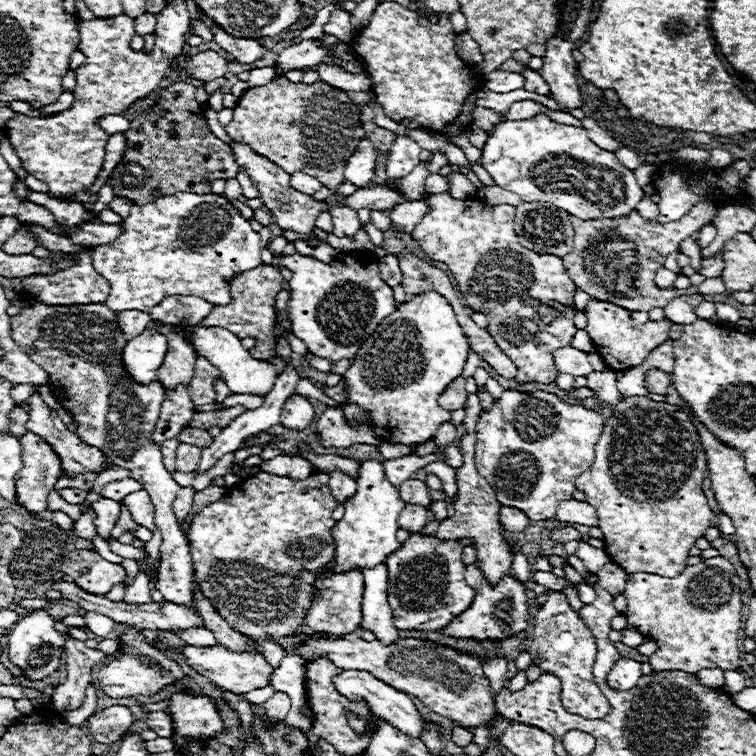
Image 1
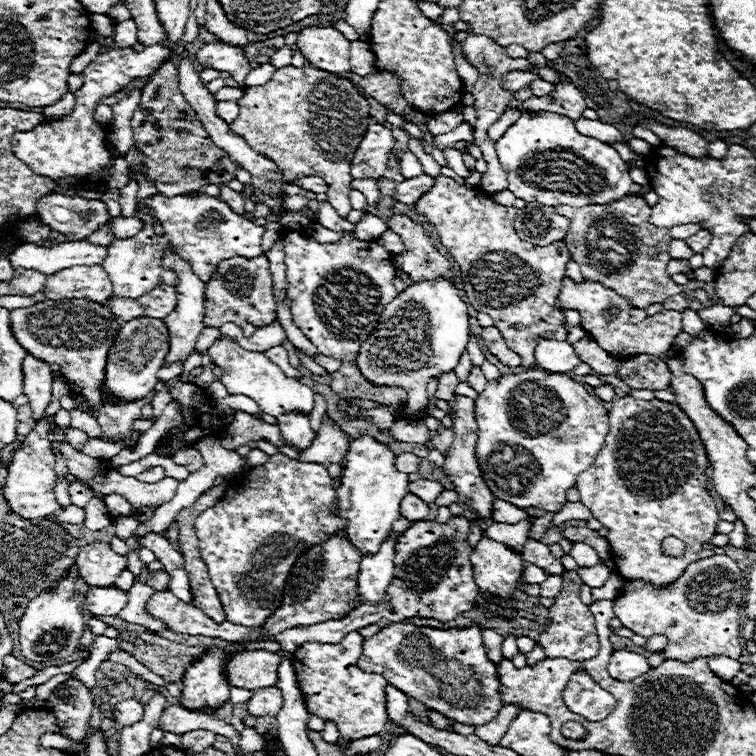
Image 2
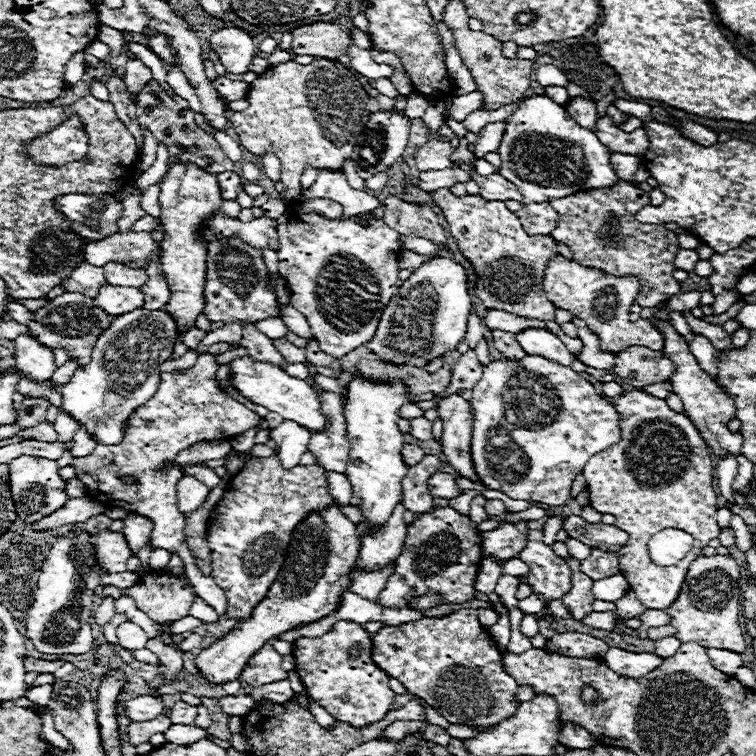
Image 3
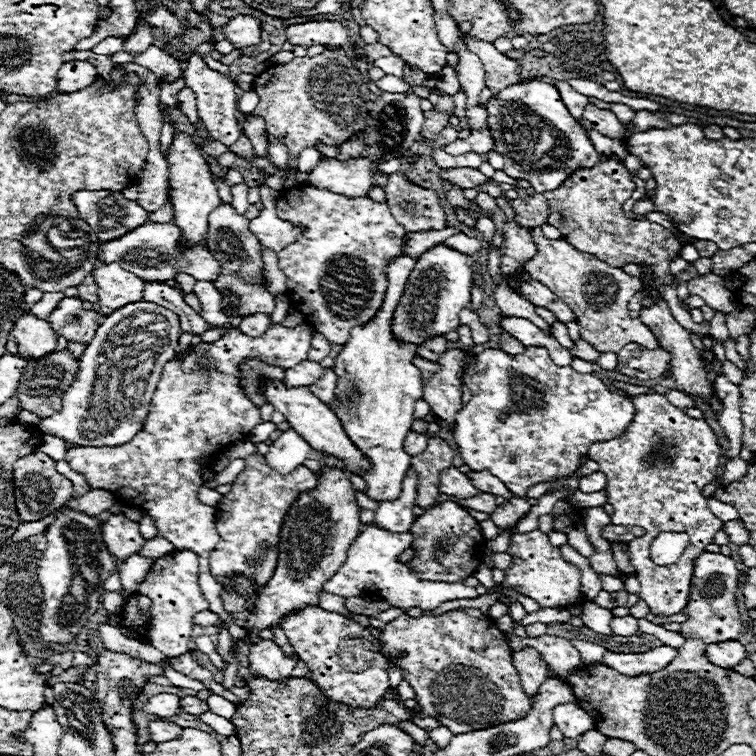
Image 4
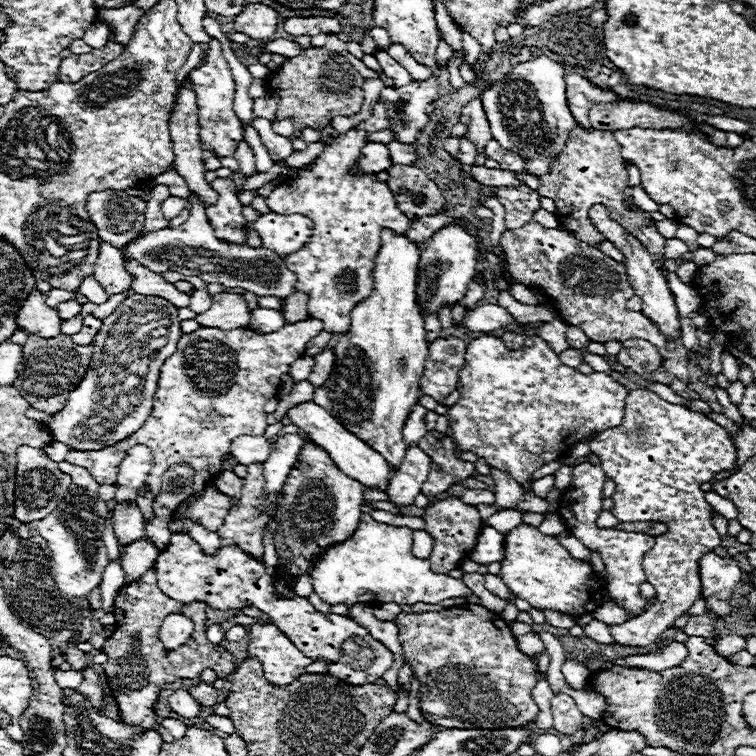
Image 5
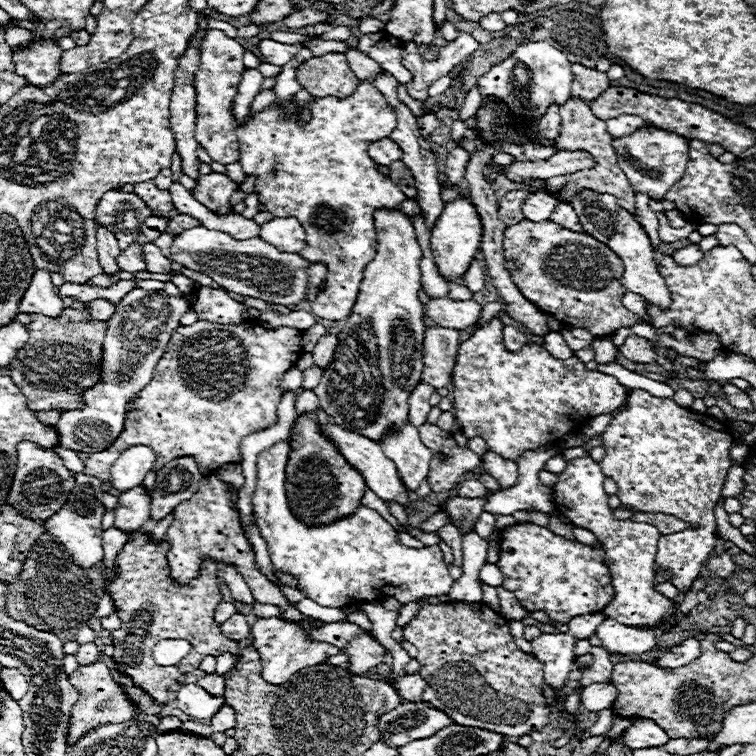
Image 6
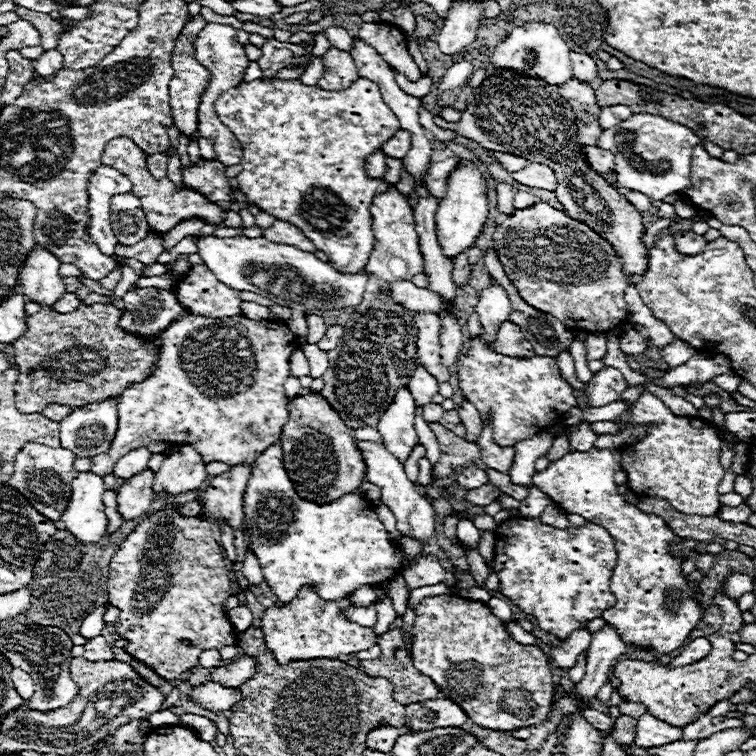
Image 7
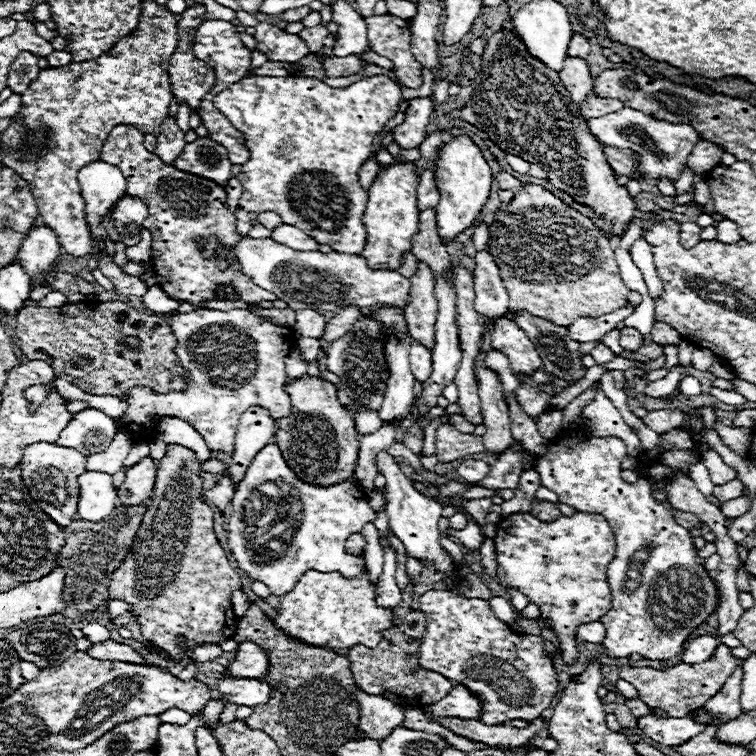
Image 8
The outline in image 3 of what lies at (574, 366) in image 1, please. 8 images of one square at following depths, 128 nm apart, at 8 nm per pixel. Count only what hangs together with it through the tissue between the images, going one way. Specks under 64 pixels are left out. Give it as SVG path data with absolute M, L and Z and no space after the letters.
M526 328L514 334L516 340L520 340L520 346L526 354L540 354L556 364L570 366L574 362L574 356L566 350L566 346L560 342L558 336L540 330L540 328Z

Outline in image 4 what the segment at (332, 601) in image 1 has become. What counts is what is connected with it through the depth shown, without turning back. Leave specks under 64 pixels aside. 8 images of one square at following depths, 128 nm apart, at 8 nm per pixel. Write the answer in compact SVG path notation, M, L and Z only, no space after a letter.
M322 466L318 488L300 494L284 516L276 570L260 590L256 608L248 618L246 628L250 638L258 638L258 630L262 628L280 626L280 616L284 616L284 612L294 612L296 608L304 608L304 604L318 604L322 584L332 578L340 564L344 564L354 536L360 534L362 522L358 514L360 506L356 502L356 490L348 476L340 468Z

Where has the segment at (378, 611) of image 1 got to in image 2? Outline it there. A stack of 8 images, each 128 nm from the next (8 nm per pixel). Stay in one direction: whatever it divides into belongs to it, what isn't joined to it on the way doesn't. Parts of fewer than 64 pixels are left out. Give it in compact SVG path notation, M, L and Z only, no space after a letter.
M390 530L380 550L374 556L366 554L362 558L358 574L358 594L364 602L380 600L380 596L384 596L384 588L388 588L388 584L392 582L398 536L400 536L398 532Z

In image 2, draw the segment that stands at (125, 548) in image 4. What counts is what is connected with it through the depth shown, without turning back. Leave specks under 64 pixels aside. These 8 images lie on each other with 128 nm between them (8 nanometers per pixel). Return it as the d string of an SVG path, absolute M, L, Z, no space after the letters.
M94 542L80 548L76 558L78 572L90 586L114 584L120 572L126 570L126 564L128 564L126 556L116 554L106 542Z

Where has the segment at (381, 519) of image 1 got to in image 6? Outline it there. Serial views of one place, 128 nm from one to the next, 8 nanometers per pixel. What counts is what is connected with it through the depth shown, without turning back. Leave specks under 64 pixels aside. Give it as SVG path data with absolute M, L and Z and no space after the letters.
M380 208L374 212L374 224L378 232L376 258L364 270L356 304L348 316L348 322L338 334L340 344L336 346L336 352L328 362L324 376L320 378L320 384L314 388L314 392L320 398L320 408L328 416L332 416L338 426L348 428L350 432L360 432L362 436L368 436L370 440L378 442L380 436L384 434L384 428L392 424L400 428L400 424L404 424L404 418L408 416L410 392L422 380L424 362L420 348L424 342L426 326L422 320L422 304L418 300L418 290L422 286L420 282L422 248L418 244L410 218L400 210Z

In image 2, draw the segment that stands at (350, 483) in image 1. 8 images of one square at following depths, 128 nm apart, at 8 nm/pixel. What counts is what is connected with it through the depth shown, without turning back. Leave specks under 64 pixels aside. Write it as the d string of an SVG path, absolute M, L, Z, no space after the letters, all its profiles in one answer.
M324 414L322 428L318 430L312 446L300 452L300 462L318 462L328 468L332 478L340 478L344 466L340 464L348 450L348 438L334 418Z

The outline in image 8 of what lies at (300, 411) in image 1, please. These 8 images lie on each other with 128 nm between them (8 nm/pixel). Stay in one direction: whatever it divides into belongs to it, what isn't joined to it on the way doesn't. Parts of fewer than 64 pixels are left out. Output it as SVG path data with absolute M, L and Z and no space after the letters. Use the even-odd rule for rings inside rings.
M268 444L256 454L256 458L248 466L244 478L240 480L230 506L232 506L232 516L228 522L228 550L230 550L232 558L246 572L246 576L250 576L252 580L264 582L270 588L270 592L276 596L288 594L306 570L342 572L342 576L352 578L352 576L358 576L358 572L364 566L362 558L348 556L344 550L346 538L352 532L360 532L366 522L376 520L376 512L364 500L364 492L360 490L360 486L354 480L344 480L344 482L338 482L334 486L304 484L288 468L288 464L286 464L286 460L284 460L284 456L276 444ZM280 522L284 522L282 534L276 532L276 536L272 536L272 538L262 538L270 530L274 534L274 530Z

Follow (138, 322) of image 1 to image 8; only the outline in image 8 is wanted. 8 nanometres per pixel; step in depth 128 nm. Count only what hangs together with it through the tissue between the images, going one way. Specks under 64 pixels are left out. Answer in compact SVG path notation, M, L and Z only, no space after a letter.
M102 160L86 164L78 172L78 182L82 188L82 198L86 202L86 220L94 238L104 238L106 230L98 226L100 218L108 214L112 204L124 194L124 176L112 164Z

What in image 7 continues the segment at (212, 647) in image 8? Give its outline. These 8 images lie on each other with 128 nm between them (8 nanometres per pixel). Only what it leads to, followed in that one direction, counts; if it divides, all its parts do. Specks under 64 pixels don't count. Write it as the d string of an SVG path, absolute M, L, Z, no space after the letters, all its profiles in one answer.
M218 650L200 654L200 666L204 666L204 668L218 668L220 664L222 664L222 656L220 656Z

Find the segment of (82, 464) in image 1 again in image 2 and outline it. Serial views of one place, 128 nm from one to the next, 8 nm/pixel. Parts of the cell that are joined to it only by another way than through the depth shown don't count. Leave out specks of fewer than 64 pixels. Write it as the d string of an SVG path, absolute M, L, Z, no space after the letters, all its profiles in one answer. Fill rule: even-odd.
M26 354L22 362L22 372L24 372L24 394L30 400L28 402L30 408L36 412L36 420L40 420L52 396L50 386L54 380L54 372L50 370L48 362L42 362L32 354ZM70 428L70 430L66 432L66 442L68 442L68 444L72 444L76 450L78 450L86 440L88 440L88 436L86 436L84 432L76 430L76 428Z

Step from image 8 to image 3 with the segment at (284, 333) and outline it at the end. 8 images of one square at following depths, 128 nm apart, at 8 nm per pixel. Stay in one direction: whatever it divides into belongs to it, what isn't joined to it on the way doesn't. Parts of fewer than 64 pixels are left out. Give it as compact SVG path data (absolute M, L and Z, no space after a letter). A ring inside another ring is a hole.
M278 338L278 340L272 340L274 348L282 354L282 358L290 364L294 362L306 362L306 348L298 348L294 344L290 344L286 338ZM200 354L196 364L192 368L186 368L182 374L172 374L172 372L164 372L158 392L152 400L148 400L148 404L144 404L144 408L138 408L132 416L130 416L130 424L128 424L128 432L124 436L124 442L116 444L116 446L96 446L92 454L84 456L84 458L72 458L72 466L76 470L76 478L80 482L84 482L84 486L88 488L88 492L106 502L108 506L118 506L124 508L128 512L138 512L142 516L148 516L154 522L152 534L150 534L150 544L154 548L164 548L172 554L178 554L186 566L186 574L192 580L192 586L196 588L196 594L208 604L212 606L220 616L226 616L226 596L224 590L214 582L214 578L204 576L196 564L194 554L190 552L188 544L186 544L186 536L184 536L184 526L186 526L186 514L178 510L178 496L176 496L176 484L178 480L184 476L180 466L172 466L172 468L164 468L166 462L174 462L174 458L178 456L178 452L204 442L204 440L230 440L234 436L240 436L242 432L250 430L252 426L256 426L260 422L260 416L252 410L248 410L244 404L234 402L218 384L216 380L216 372L218 372L220 364L216 362L216 354ZM122 476L130 476L136 478L136 484L126 484L122 482Z

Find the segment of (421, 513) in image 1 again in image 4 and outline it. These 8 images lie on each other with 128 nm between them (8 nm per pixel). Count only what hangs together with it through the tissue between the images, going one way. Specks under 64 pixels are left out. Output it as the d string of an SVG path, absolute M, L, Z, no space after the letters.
M430 438L428 446L422 454L412 456L410 466L416 468L420 476L418 492L416 492L416 504L418 506L434 506L436 496L440 494L440 472L448 470L452 466L454 450L452 446L442 438Z

